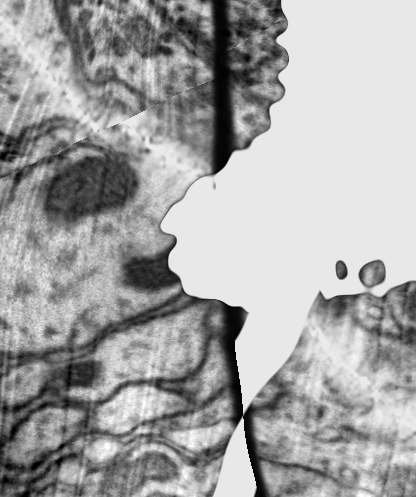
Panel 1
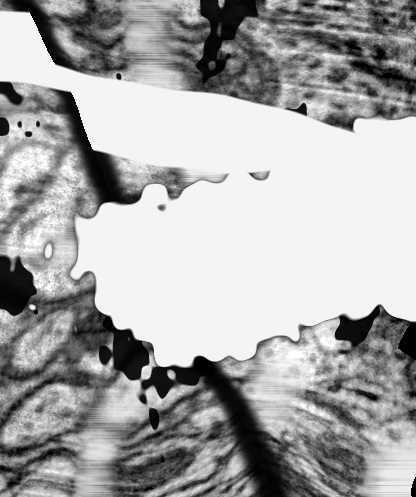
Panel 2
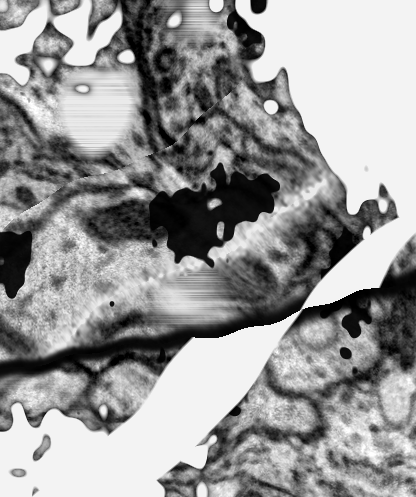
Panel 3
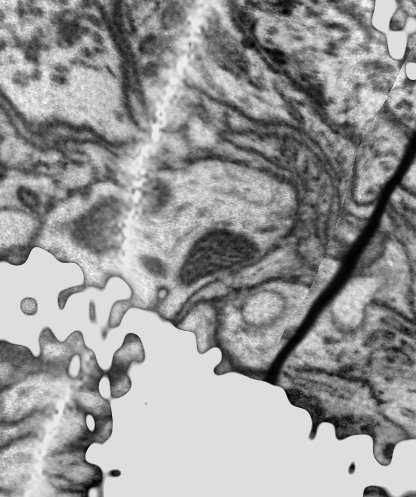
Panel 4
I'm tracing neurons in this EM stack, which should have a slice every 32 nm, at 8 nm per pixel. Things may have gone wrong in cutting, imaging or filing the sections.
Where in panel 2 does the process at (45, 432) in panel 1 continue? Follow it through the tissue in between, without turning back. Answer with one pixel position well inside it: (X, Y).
(55, 408)

